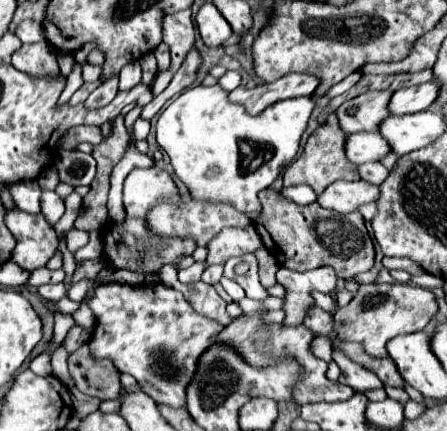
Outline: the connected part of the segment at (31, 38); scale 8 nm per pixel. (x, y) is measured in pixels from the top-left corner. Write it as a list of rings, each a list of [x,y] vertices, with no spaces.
[[[24,20],[16,28],[16,36],[20,38],[22,44],[34,44],[34,42],[42,40],[42,24],[32,22],[32,20]]]

